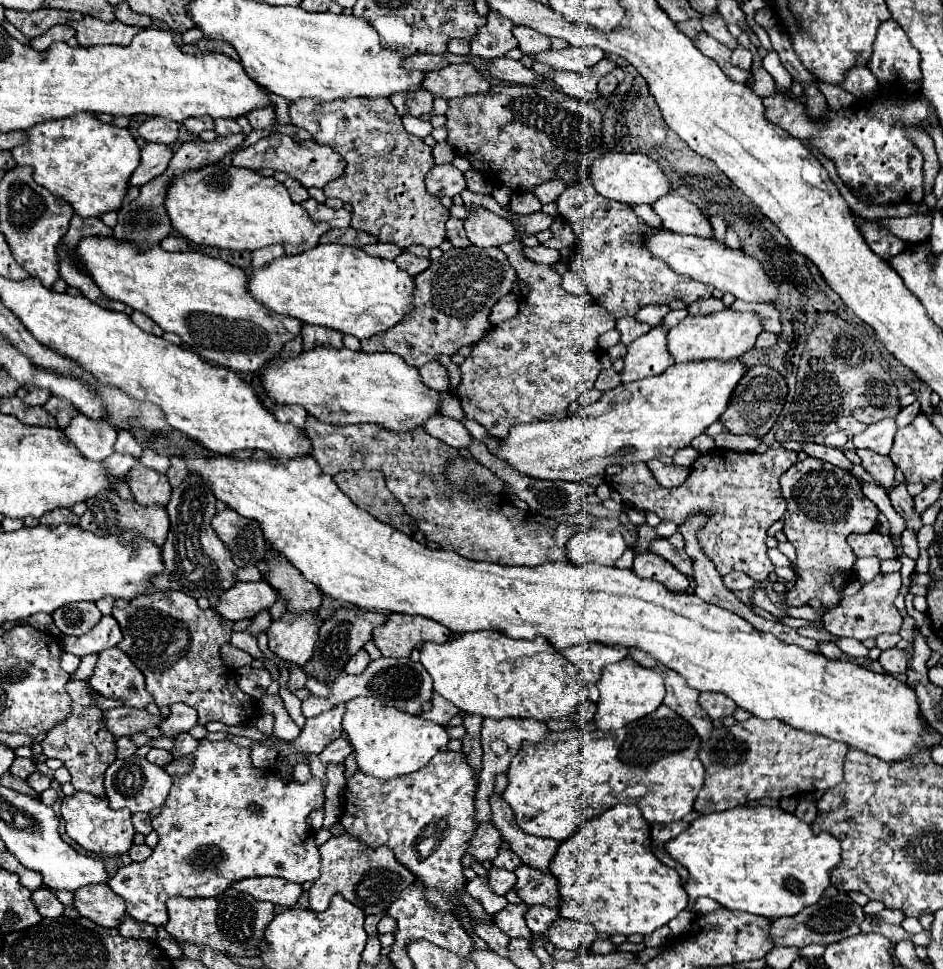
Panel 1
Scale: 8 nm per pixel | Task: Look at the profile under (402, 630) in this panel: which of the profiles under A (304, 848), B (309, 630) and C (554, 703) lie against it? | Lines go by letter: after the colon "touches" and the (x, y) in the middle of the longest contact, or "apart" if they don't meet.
A: apart
B: apart
C: touches (433, 641)

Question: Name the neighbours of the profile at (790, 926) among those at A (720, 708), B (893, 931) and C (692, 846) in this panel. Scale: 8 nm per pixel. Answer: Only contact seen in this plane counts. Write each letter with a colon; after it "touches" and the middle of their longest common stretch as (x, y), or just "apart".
A: apart
B: touches (861, 923)
C: touches (798, 912)

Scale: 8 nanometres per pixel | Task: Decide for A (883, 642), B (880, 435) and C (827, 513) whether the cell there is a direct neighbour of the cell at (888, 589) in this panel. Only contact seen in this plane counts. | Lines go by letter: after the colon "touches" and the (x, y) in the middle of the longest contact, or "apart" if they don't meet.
A: touches (886, 632)
B: apart
C: touches (834, 607)

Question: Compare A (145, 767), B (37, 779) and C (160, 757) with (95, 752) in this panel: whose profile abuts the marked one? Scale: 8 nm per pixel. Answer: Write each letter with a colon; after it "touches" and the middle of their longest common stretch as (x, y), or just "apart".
A: touches (104, 777)
B: apart
C: apart

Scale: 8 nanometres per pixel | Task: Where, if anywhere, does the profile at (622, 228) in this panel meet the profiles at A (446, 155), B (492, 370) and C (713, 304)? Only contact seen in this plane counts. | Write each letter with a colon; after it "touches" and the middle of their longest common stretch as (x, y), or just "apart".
A: apart
B: touches (601, 305)
C: touches (699, 299)

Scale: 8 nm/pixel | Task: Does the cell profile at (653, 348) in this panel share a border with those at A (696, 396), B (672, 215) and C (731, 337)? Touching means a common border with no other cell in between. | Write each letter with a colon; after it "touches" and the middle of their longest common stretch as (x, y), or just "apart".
A: touches (648, 376)
B: apart
C: touches (667, 349)

